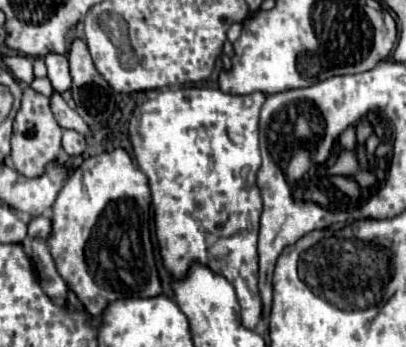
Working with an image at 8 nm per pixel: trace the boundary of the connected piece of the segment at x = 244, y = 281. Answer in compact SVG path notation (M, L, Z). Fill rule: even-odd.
M187 86L186 89L164 89L154 101L134 109L130 119L130 137L140 171L148 177L152 189L152 207L156 237L166 269L174 279L184 279L190 265L202 263L218 275L224 275L236 289L242 307L242 325L254 329L262 319L262 301L258 293L258 225L262 215L262 195L256 183L260 169L258 117L266 95L228 95L220 89Z

